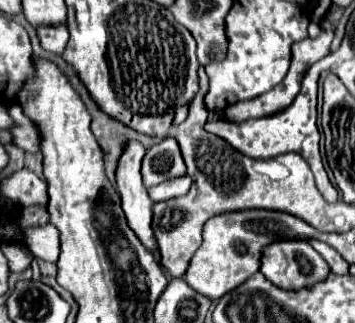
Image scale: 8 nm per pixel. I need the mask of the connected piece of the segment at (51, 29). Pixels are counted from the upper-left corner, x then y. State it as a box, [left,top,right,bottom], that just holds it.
[37,24,69,54]

